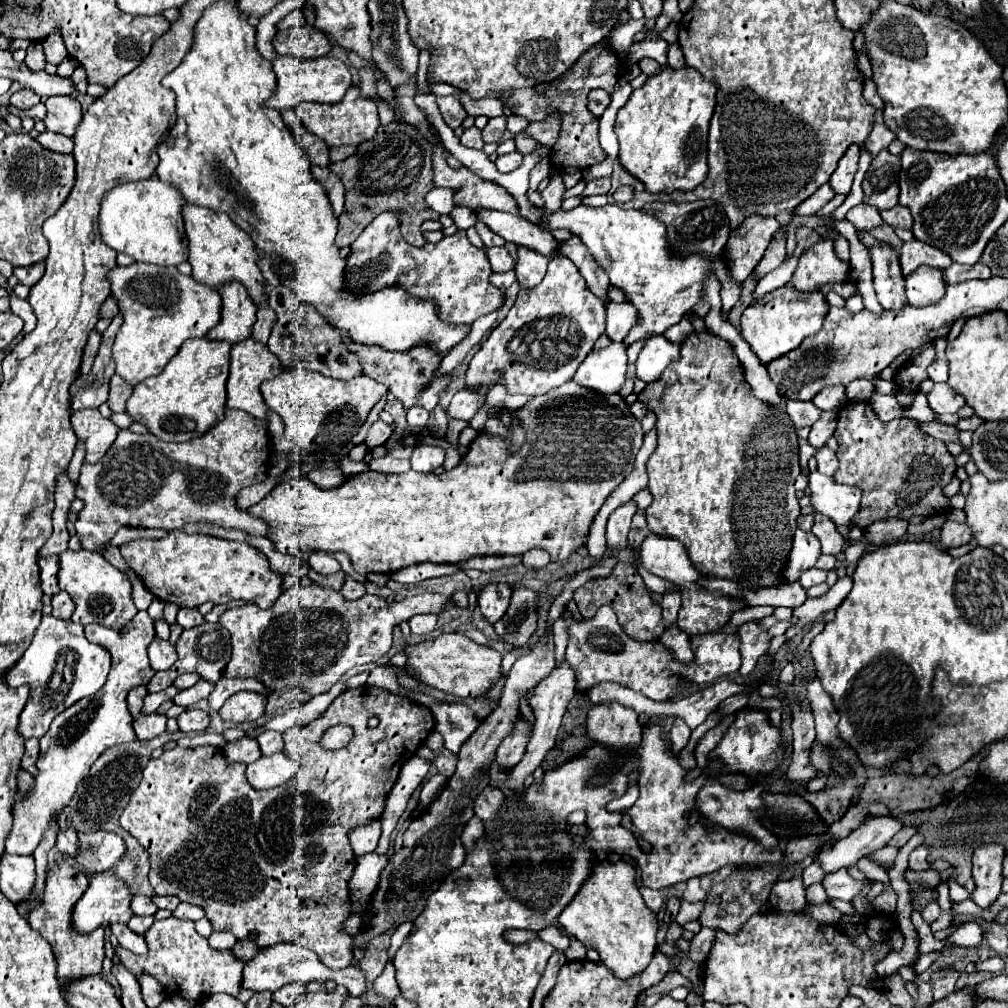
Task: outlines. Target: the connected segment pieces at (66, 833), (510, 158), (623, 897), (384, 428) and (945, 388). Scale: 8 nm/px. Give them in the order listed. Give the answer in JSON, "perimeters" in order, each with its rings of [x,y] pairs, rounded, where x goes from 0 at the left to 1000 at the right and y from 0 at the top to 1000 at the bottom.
{"perimeters":[[[[62,823],[62,825],[58,827],[56,841],[60,843],[60,847],[62,847],[62,849],[65,849],[67,853],[73,853],[75,845],[79,843],[79,837],[77,837],[77,827],[75,827],[75,825],[69,825],[69,823]]],[[[506,151],[506,153],[494,155],[494,159],[492,159],[492,167],[494,167],[496,171],[508,171],[508,169],[512,169],[516,163],[518,163],[518,153],[516,153],[516,151]]],[[[589,853],[585,869],[579,873],[569,893],[565,893],[554,909],[554,917],[563,927],[571,929],[581,940],[593,942],[595,952],[607,960],[613,970],[625,970],[637,964],[645,956],[651,942],[651,905],[639,897],[629,871],[631,863],[619,853]]],[[[375,417],[375,419],[367,425],[367,429],[365,429],[365,433],[363,433],[363,438],[361,438],[361,440],[363,440],[365,444],[379,442],[387,433],[389,433],[389,423],[385,423],[383,419]]],[[[927,381],[925,389],[921,391],[921,401],[931,411],[950,411],[950,407],[956,403],[956,395],[946,389],[940,381]]]]}

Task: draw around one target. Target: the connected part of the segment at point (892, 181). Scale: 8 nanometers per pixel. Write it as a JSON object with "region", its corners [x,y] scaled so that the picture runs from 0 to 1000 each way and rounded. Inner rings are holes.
{"region":[[[875,149],[857,175],[857,200],[869,204],[873,210],[887,206],[891,202],[891,171],[893,157]]]}

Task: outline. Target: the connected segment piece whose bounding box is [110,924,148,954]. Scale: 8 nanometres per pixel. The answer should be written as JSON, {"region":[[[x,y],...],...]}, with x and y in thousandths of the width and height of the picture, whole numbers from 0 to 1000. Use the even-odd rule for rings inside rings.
{"region":[[[111,917],[111,927],[115,929],[117,937],[127,940],[129,944],[135,944],[135,946],[145,946],[147,940],[145,940],[145,935],[143,935],[143,929],[131,925],[125,917]]]}

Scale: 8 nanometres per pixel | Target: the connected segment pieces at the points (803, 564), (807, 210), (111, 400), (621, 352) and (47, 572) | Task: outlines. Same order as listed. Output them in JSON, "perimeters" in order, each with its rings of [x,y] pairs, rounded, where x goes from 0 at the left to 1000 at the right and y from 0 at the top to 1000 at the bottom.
{"perimeters":[[[[790,526],[784,558],[782,558],[782,563],[778,565],[780,577],[786,579],[788,575],[792,575],[798,565],[802,565],[810,560],[813,550],[815,550],[813,548],[813,536],[810,536],[810,532],[806,532],[806,528]]],[[[817,183],[817,187],[813,187],[813,190],[808,190],[802,198],[798,198],[788,210],[790,212],[810,212],[813,206],[817,206],[825,196],[829,194],[829,190],[825,188],[823,183]]],[[[113,371],[109,377],[109,391],[105,401],[109,403],[111,409],[123,409],[123,401],[129,391],[131,391],[131,383],[125,381],[117,371]]],[[[607,339],[603,345],[587,347],[569,371],[569,377],[595,391],[611,391],[621,379],[623,353],[619,339]]],[[[44,552],[44,554],[38,556],[38,562],[40,562],[40,575],[42,575],[44,589],[54,591],[60,585],[58,579],[56,579],[56,571],[58,571],[58,565],[60,565],[58,552]]]]}

